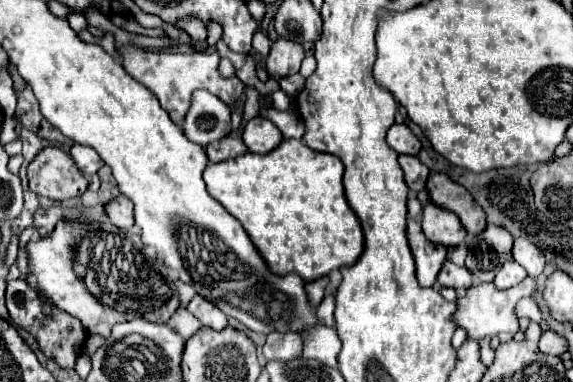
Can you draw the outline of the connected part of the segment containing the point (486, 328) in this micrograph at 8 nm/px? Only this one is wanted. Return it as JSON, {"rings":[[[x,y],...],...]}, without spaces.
{"rings":[[[526,277],[520,285],[500,291],[494,287],[494,283],[482,283],[472,285],[464,297],[458,299],[458,311],[454,315],[458,327],[464,327],[468,331],[468,337],[472,339],[484,339],[488,335],[498,335],[502,331],[516,333],[518,331],[518,319],[514,315],[514,305],[520,297],[532,297],[536,291],[536,281],[532,277]]]}

